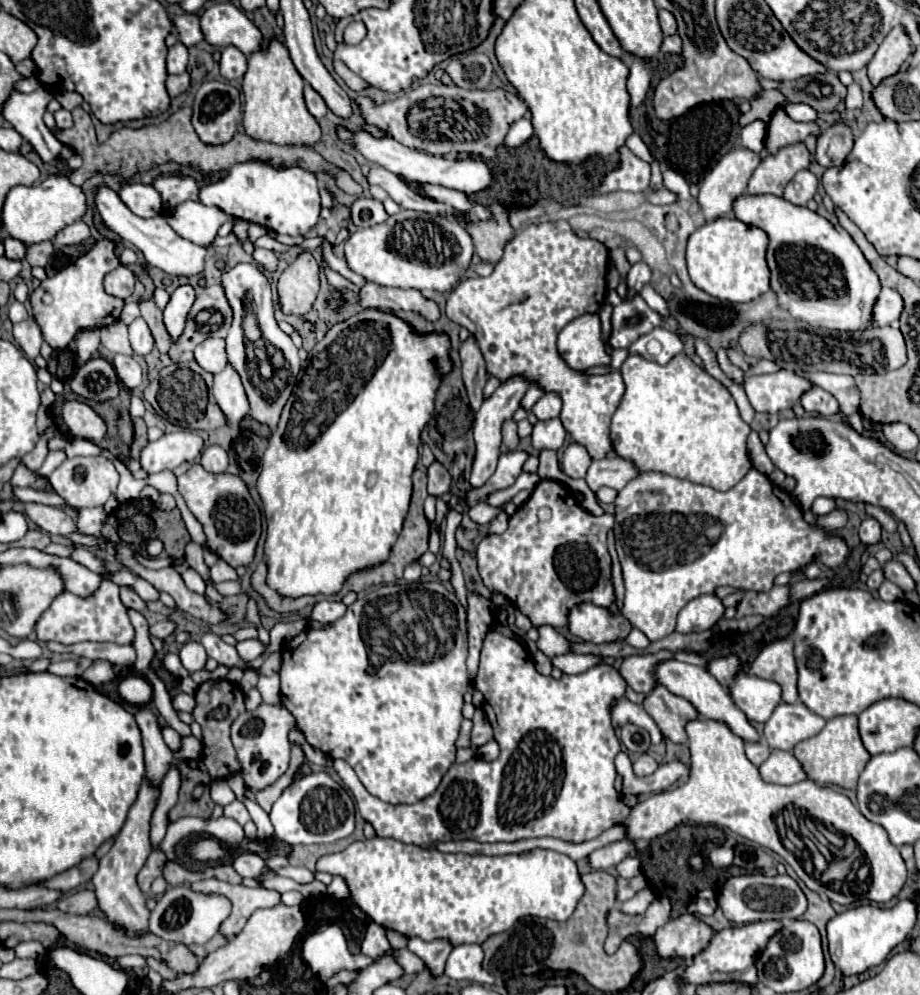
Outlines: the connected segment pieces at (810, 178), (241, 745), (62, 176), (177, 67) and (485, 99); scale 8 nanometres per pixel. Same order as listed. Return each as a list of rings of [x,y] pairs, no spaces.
[[[800,170],[784,190],[784,198],[796,206],[806,206],[808,200],[812,200],[818,186],[818,178],[810,170]]]
[[[260,704],[256,710],[246,710],[232,724],[232,744],[236,750],[236,758],[242,766],[240,774],[248,790],[258,792],[266,786],[274,784],[290,766],[290,742],[288,732],[296,726],[294,716],[282,706]]]
[[[66,172],[50,174],[46,180],[34,186],[14,186],[4,202],[4,232],[26,244],[52,240],[58,230],[70,226],[86,214],[86,194],[80,186],[74,186]]]
[[[176,42],[172,48],[168,48],[168,58],[166,58],[166,70],[168,74],[182,74],[188,64],[188,50],[182,46],[182,42]]]
[[[422,84],[384,104],[376,104],[372,98],[358,96],[356,104],[366,124],[380,128],[408,148],[434,156],[466,152],[486,160],[496,156],[496,146],[504,142],[510,126],[528,112],[526,102],[518,94],[506,92],[502,88],[468,92],[458,86],[442,84]]]

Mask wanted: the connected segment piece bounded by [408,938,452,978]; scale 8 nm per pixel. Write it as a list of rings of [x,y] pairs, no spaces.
[[[410,938],[408,940],[408,950],[414,952],[420,960],[424,960],[426,968],[434,978],[444,974],[444,964],[446,958],[452,950],[452,944],[446,940],[434,940],[434,942],[424,942],[420,938]]]

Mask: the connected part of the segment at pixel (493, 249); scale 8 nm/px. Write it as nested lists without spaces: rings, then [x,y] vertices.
[[[490,204],[488,206],[490,214],[494,214],[494,218],[488,220],[470,220],[474,222],[474,226],[470,226],[470,222],[466,222],[466,230],[474,240],[474,250],[482,260],[488,262],[498,262],[502,258],[502,248],[504,244],[514,236],[514,228],[508,224],[508,212],[504,206],[500,204]]]

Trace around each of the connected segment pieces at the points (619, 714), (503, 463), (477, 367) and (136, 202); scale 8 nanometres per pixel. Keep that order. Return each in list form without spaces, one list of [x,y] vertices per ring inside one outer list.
[[[622,698],[614,704],[612,708],[612,722],[614,726],[624,726],[624,724],[636,724],[644,730],[648,730],[648,734],[652,736],[652,744],[660,744],[662,742],[662,732],[656,726],[656,722],[646,714],[646,710],[640,704],[630,702],[628,698]]]
[[[514,450],[514,452],[506,452],[498,458],[498,468],[496,472],[490,476],[490,480],[480,488],[481,495],[496,492],[496,490],[504,490],[510,488],[514,484],[514,480],[518,478],[518,474],[522,472],[522,466],[526,462],[528,454],[522,450]]]
[[[472,336],[466,342],[462,342],[460,360],[462,360],[462,382],[466,386],[470,408],[478,410],[482,404],[482,388],[486,386],[488,374],[486,374],[484,356]]]
[[[126,182],[120,188],[122,202],[136,214],[142,218],[152,218],[158,216],[162,212],[162,198],[158,194],[158,190],[154,190],[152,186],[146,184],[132,184]]]

